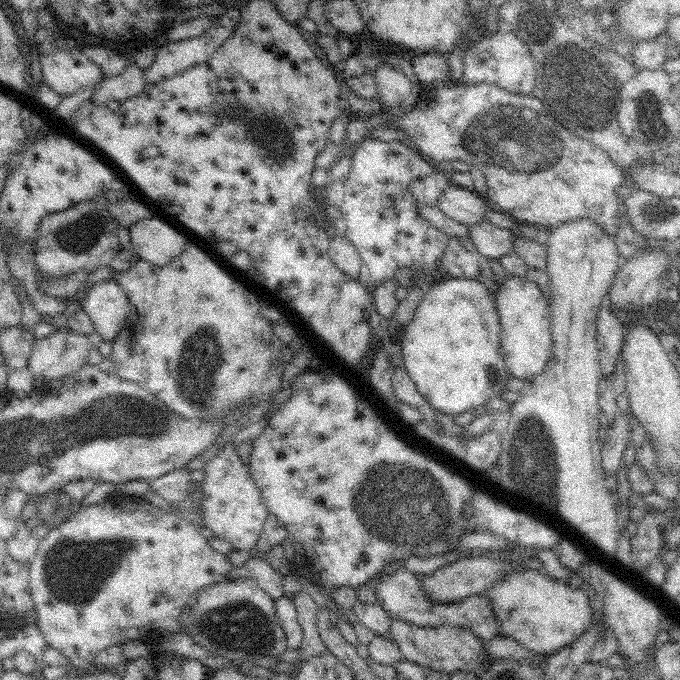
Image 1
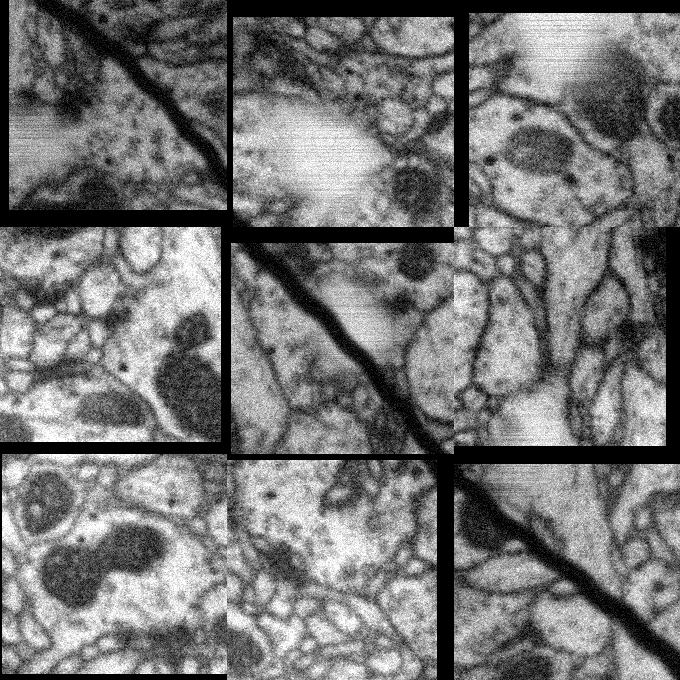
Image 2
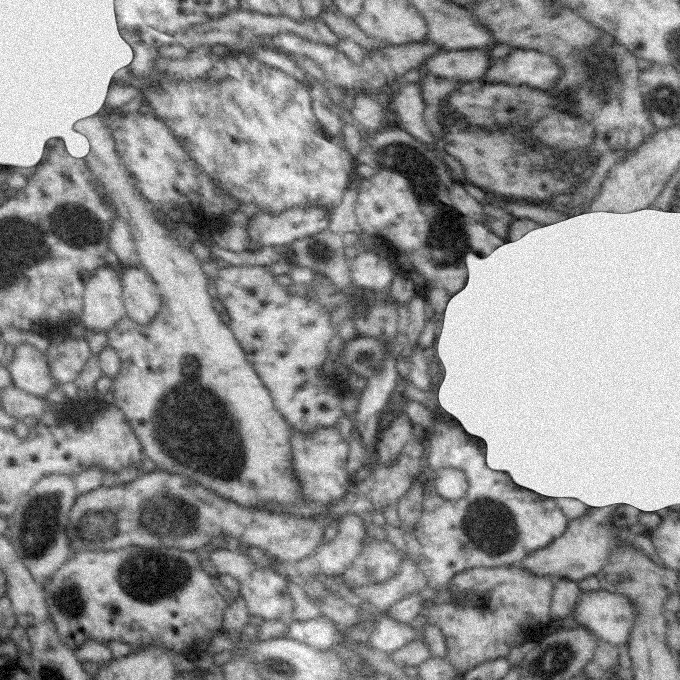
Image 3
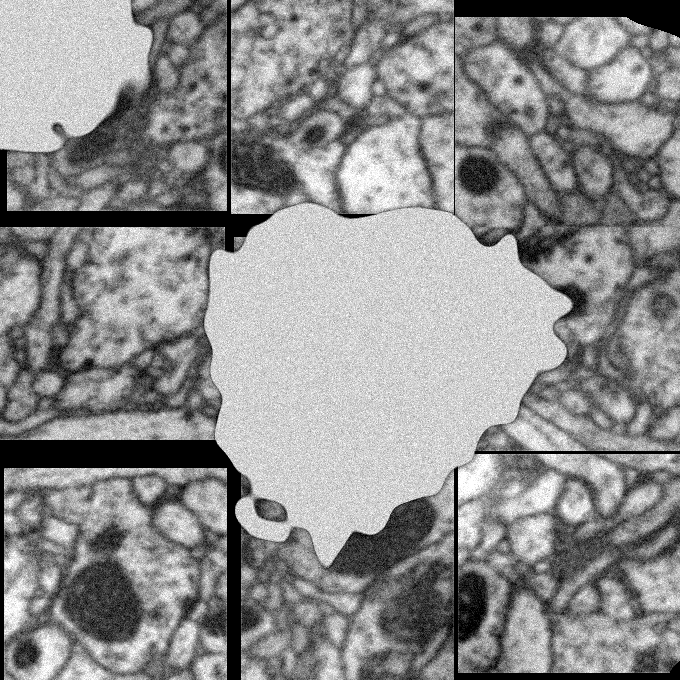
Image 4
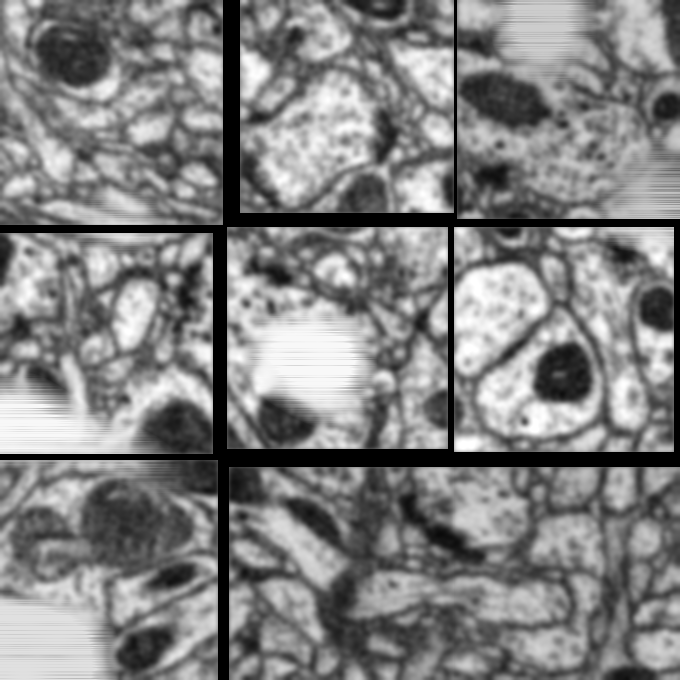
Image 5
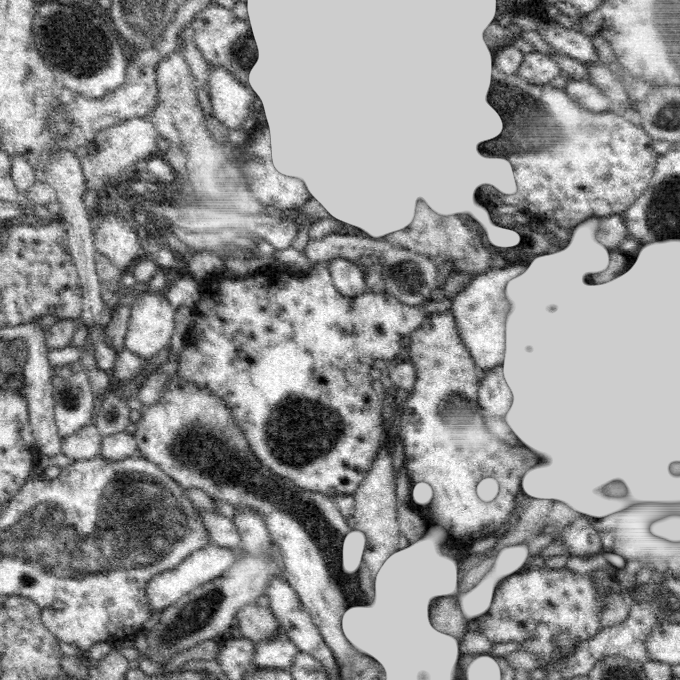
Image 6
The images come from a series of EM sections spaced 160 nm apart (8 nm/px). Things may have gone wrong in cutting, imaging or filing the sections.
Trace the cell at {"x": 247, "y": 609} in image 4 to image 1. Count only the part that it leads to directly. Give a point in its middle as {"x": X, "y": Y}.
{"x": 16, "y": 342}

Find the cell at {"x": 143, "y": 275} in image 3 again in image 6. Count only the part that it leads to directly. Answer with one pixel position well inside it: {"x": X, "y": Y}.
{"x": 151, "y": 325}

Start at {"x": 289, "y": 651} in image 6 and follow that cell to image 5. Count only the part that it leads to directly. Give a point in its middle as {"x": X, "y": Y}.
{"x": 276, "y": 669}

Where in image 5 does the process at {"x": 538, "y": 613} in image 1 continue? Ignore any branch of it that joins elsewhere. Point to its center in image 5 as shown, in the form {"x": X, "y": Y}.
{"x": 659, "y": 650}

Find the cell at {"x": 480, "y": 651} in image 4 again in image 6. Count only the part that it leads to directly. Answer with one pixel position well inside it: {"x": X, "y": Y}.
{"x": 203, "y": 566}

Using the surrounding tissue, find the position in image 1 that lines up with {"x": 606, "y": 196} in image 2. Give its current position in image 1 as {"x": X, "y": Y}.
{"x": 588, "y": 190}

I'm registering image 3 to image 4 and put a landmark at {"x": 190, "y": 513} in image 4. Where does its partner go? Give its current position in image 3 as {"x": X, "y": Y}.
{"x": 125, "y": 290}

